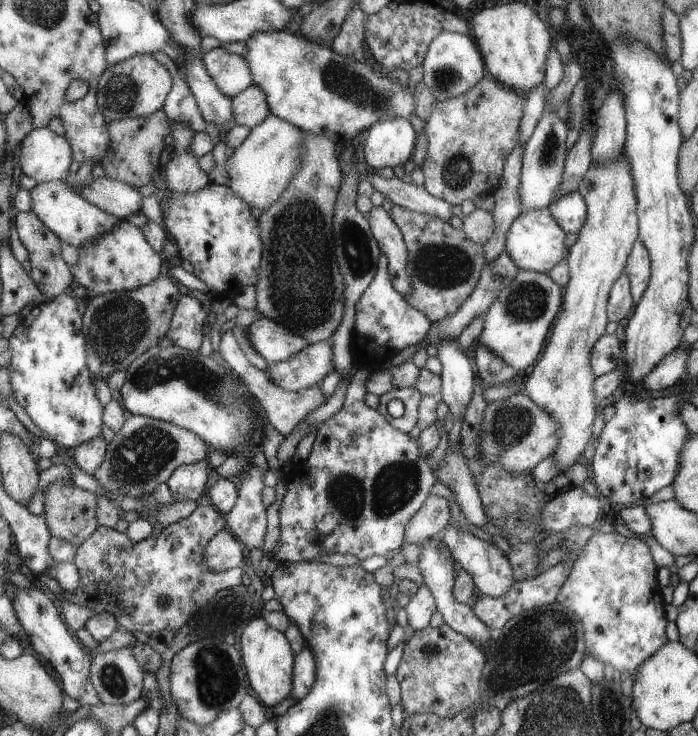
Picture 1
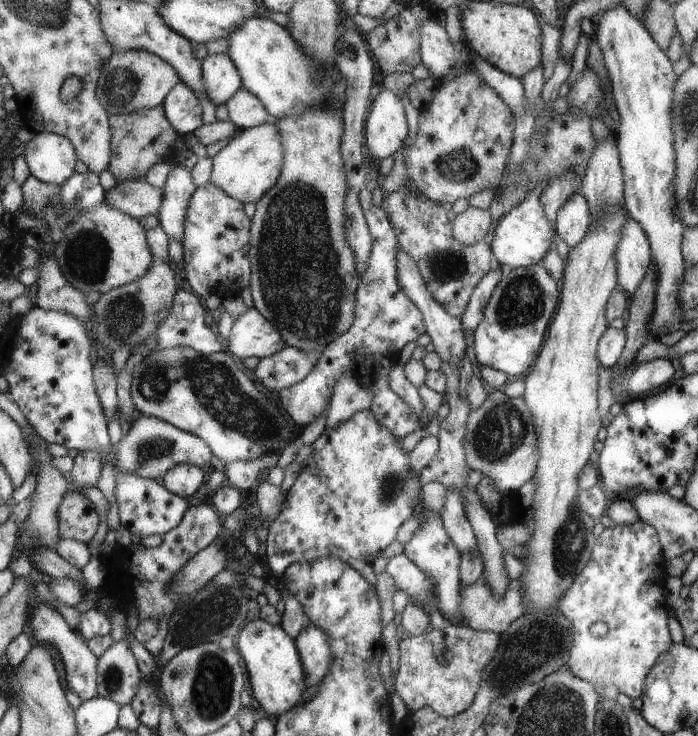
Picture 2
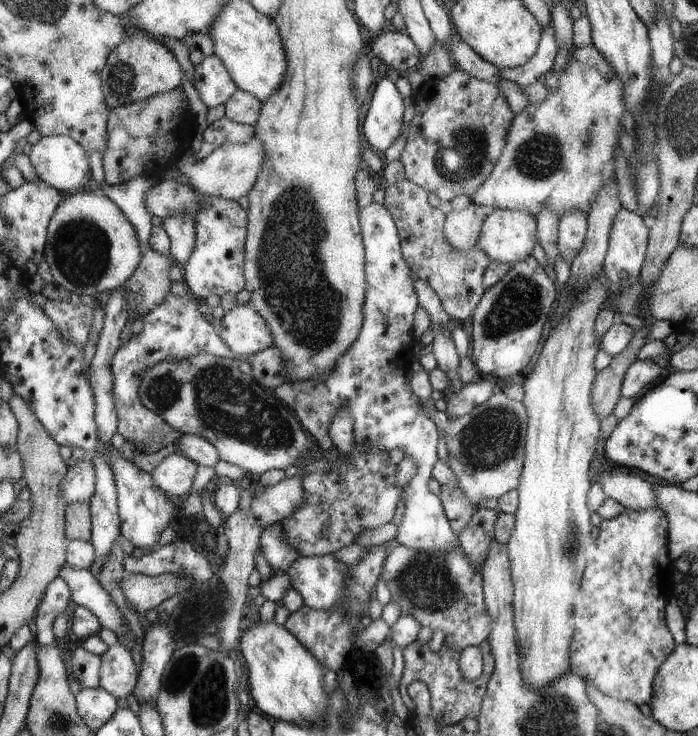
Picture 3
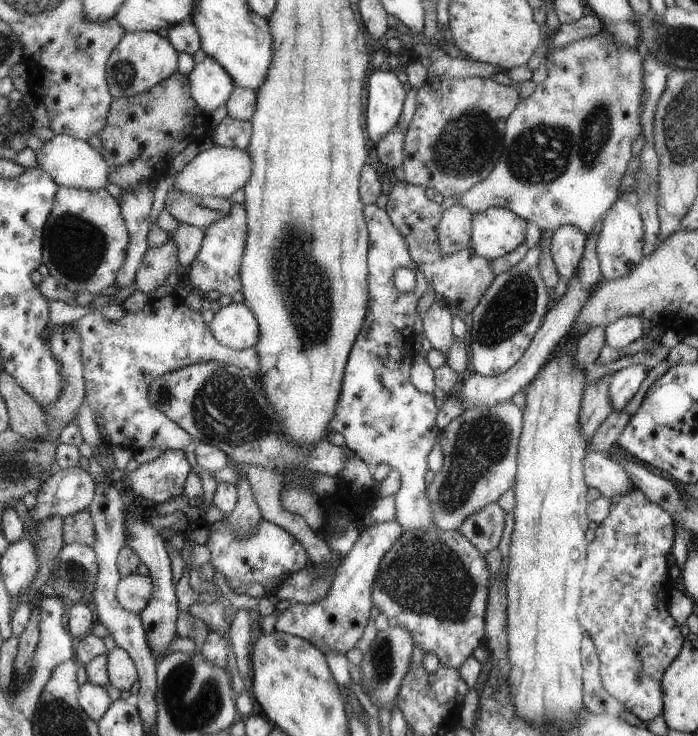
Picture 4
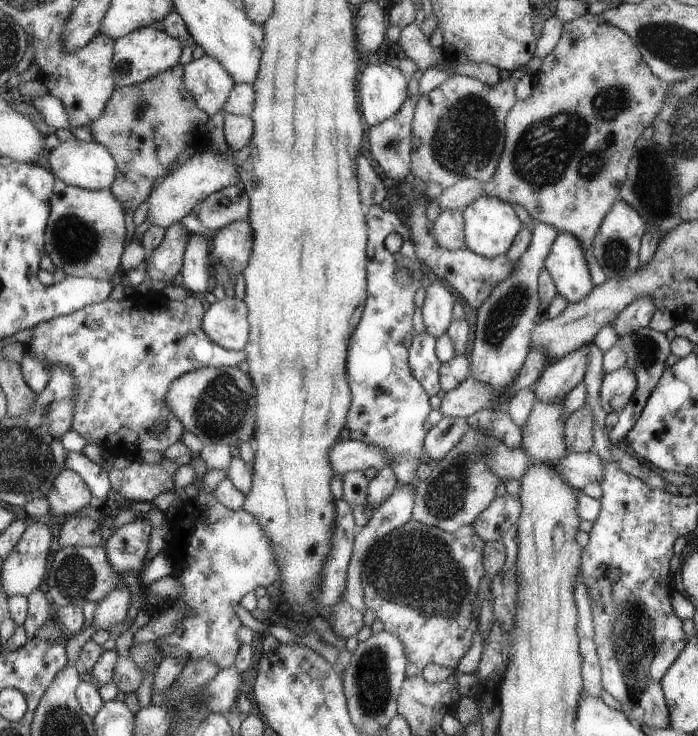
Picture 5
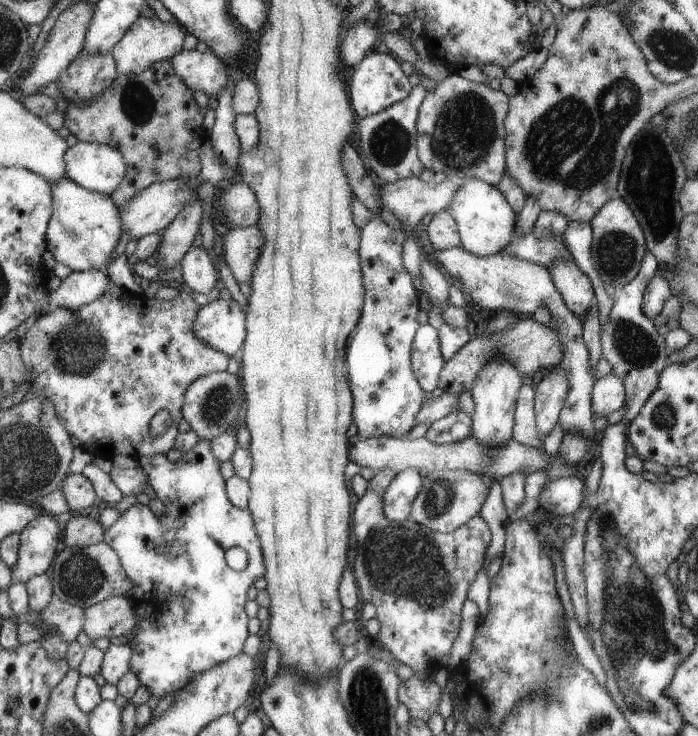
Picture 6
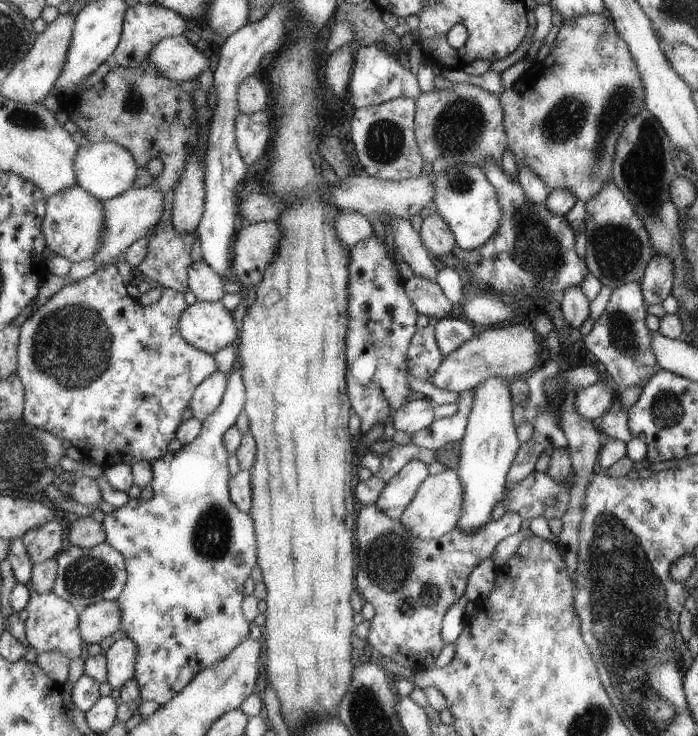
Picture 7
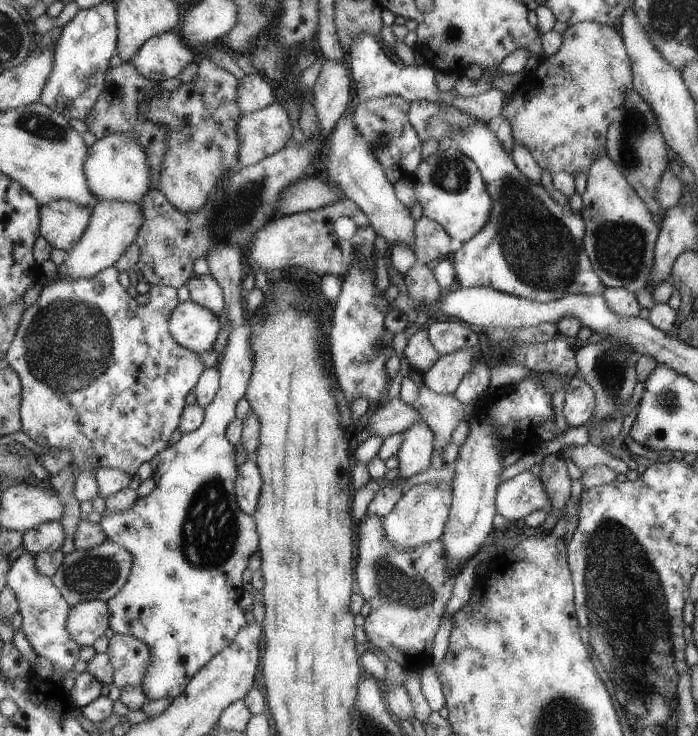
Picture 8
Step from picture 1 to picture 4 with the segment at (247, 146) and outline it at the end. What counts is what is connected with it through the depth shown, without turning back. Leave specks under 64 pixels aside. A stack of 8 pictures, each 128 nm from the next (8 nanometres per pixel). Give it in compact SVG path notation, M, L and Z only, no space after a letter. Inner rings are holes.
M213 144L210 148L201 150L175 174L172 189L189 196L230 198L236 190L243 188L250 179L250 173L251 159L246 150Z

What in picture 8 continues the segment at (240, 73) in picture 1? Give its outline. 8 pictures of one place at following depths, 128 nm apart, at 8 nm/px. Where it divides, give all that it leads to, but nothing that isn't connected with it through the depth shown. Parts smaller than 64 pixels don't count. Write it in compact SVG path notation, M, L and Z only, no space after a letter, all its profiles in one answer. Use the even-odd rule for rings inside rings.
M164 32L147 39L127 63L131 63L140 75L161 82L177 77L189 62L196 60L195 51L186 47L181 34Z

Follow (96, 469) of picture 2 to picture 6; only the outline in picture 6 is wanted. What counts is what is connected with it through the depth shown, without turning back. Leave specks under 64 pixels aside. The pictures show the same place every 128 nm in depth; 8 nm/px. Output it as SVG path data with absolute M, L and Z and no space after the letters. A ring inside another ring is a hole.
M69 473L59 489L71 513L85 510L87 506L97 501L92 484L81 473Z

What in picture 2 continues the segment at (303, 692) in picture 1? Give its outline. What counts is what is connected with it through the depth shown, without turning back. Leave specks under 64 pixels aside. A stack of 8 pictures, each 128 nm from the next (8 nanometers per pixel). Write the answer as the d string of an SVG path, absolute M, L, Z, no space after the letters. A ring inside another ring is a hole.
M305 624L295 636L295 645L302 657L305 684L307 687L319 685L331 668L330 637L315 624Z

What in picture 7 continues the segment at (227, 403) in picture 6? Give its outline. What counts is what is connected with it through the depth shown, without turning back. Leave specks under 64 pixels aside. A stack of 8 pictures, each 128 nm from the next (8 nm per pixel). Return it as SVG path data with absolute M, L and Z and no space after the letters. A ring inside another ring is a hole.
M215 371L202 380L191 395L190 410L192 416L202 422L214 412L222 402L222 396L226 390L228 376L221 371Z

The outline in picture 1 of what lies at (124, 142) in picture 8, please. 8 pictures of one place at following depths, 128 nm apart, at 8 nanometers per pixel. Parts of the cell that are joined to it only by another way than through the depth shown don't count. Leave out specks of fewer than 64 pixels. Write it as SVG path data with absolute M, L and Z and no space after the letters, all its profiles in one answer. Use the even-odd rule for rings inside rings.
M49 126L32 129L19 144L21 173L35 182L66 179L72 160L69 142Z

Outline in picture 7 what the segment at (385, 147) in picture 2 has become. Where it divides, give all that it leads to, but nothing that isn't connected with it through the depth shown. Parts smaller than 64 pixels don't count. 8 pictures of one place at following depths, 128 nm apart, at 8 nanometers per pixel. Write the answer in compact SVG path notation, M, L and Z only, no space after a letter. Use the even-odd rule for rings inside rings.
M375 45L358 46L353 48L353 53L354 64L346 95L353 108L375 106L397 97L417 98L420 91L415 75L409 69L403 70L391 54L387 54L386 51L381 52L381 48Z

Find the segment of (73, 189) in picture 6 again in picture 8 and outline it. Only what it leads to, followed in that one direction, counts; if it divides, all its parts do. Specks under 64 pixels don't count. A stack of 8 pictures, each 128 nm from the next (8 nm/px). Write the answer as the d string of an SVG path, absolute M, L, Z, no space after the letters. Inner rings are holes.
M57 199L40 209L39 234L53 248L69 252L89 222L91 208L67 199Z

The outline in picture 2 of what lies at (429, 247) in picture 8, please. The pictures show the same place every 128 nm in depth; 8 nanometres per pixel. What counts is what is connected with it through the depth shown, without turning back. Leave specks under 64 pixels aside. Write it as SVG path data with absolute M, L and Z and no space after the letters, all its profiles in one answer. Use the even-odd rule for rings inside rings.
M468 206L453 219L454 239L463 246L486 241L490 232L491 216L487 209Z

